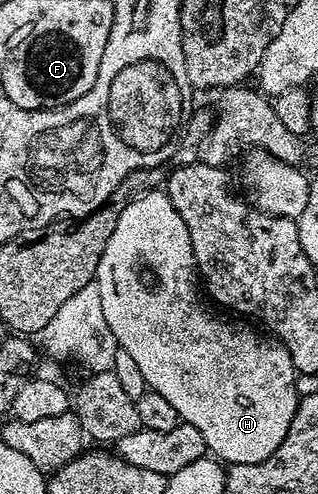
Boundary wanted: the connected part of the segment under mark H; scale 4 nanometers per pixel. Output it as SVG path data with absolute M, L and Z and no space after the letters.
M162 189L140 193L127 203L101 253L94 281L99 283L101 312L105 312L105 324L109 324L118 349L129 352L141 367L147 389L165 396L177 408L180 419L205 436L207 449L216 459L231 466L257 464L277 452L301 397L295 391L293 360L279 341L262 338L247 326L226 322L207 311L208 303L201 297L197 281L189 228Z

